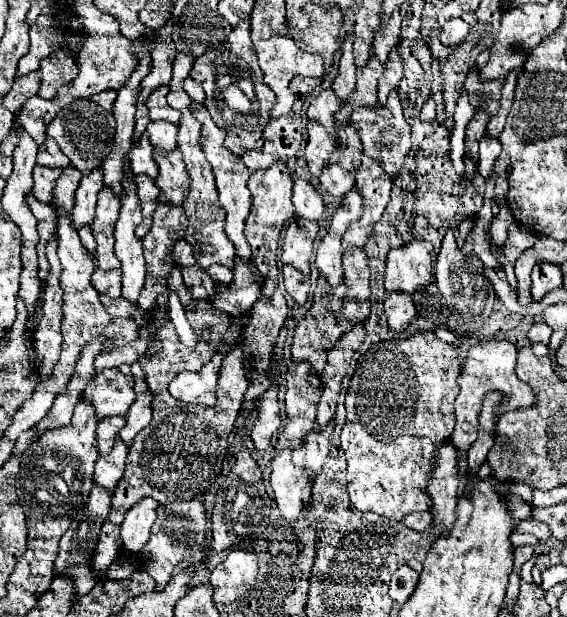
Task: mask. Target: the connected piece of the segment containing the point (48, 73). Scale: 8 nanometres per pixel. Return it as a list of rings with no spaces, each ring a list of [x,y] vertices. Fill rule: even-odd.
[[[55,51],[53,55],[45,57],[41,61],[41,89],[39,89],[39,97],[43,99],[53,99],[53,95],[57,93],[57,89],[61,85],[71,83],[77,77],[77,63],[73,59],[73,55],[65,55],[65,51]]]

